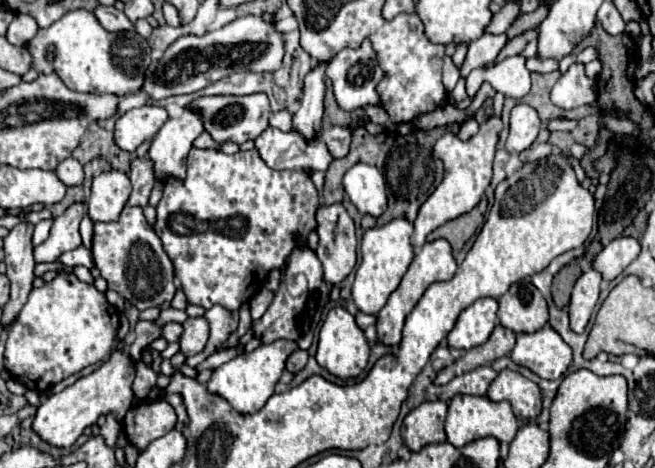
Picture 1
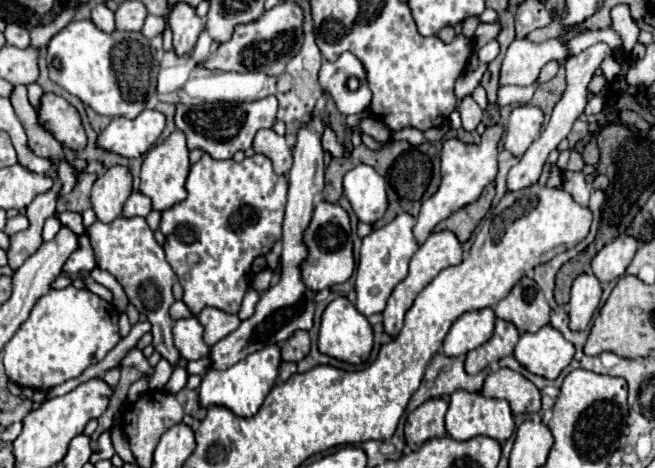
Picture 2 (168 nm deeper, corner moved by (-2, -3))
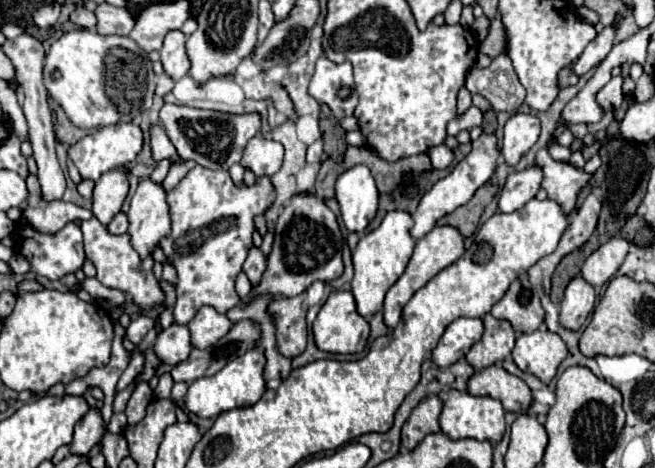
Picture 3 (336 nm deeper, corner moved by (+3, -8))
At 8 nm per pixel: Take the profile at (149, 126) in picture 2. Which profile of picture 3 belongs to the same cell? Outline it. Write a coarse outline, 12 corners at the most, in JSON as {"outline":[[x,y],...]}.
{"outline":[[117,122],[67,150],[83,178],[133,162],[143,132]]}

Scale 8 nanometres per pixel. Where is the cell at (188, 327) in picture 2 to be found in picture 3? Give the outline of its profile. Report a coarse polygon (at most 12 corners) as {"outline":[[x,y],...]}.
{"outline":[[171,324],[153,350],[165,364],[185,362],[193,350],[189,328]]}

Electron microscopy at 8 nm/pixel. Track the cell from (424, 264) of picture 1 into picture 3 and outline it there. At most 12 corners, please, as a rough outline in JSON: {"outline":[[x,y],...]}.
{"outline":[[435,226],[417,240],[403,276],[389,288],[383,320],[395,328],[403,306],[463,256],[463,236]]}

